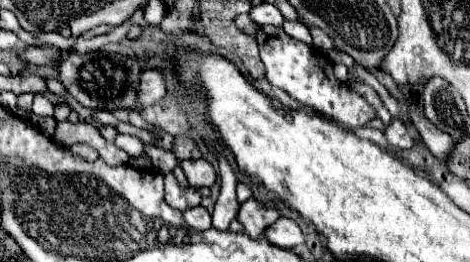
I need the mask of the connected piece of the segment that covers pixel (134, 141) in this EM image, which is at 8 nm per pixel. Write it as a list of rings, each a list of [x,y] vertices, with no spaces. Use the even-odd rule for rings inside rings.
[[[118,134],[116,140],[114,140],[114,144],[116,144],[118,148],[122,148],[122,150],[124,150],[126,154],[130,154],[130,156],[146,156],[146,152],[144,152],[144,148],[142,148],[142,142],[140,142],[140,138],[136,138],[136,136]]]

